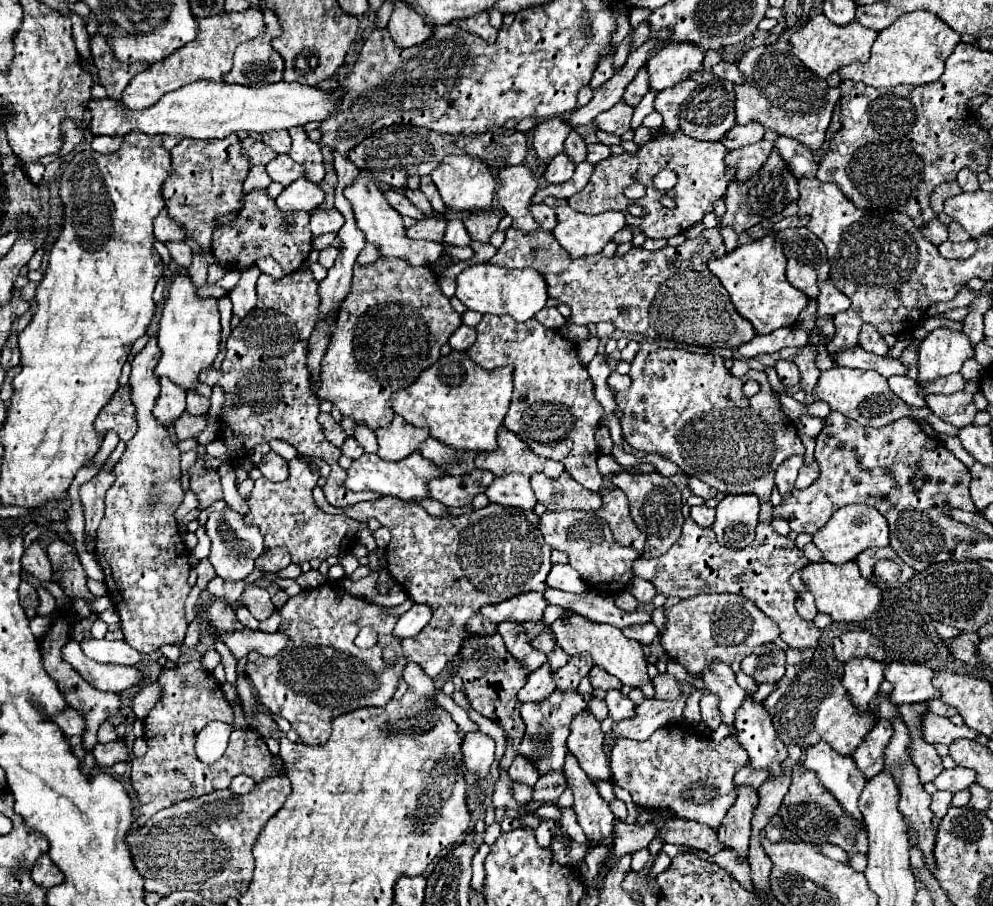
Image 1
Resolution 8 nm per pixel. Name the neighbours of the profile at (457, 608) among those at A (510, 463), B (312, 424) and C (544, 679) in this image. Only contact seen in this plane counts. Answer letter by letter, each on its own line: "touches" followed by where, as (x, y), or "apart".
A: apart
B: touches (346, 505)
C: apart

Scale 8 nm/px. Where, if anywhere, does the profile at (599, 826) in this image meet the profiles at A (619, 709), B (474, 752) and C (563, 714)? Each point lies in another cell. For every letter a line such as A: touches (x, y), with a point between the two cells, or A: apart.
A: apart
B: apart
C: touches (564, 760)

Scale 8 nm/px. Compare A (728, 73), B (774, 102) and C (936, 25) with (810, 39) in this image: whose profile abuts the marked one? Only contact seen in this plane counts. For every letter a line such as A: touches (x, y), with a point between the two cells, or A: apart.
A: apart
B: touches (802, 61)
C: touches (862, 62)

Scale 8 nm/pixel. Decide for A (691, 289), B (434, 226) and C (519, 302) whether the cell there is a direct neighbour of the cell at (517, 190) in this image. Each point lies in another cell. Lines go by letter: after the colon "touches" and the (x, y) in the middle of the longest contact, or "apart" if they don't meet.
A: touches (524, 231)
B: apart
C: apart

